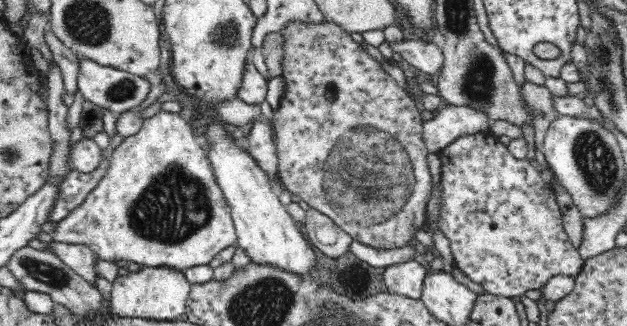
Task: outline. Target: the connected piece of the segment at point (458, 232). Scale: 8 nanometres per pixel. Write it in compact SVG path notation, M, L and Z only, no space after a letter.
M478 132L478 134L467 134L467 136L454 140L454 142L446 146L438 156L441 160L441 210L437 221L429 222L426 218L425 224L428 225L432 231L440 230L445 234L446 238L450 241L454 265L460 268L471 281L482 285L488 294L510 298L524 295L527 290L544 288L544 285L550 280L549 278L551 276L574 275L575 278L578 272L580 272L584 260L579 255L579 250L576 249L576 247L570 243L570 239L568 239L568 235L563 227L563 212L560 210L556 193L552 190L551 185L542 179L540 171L536 170L530 161L527 159L518 160L515 156L512 156L508 148L504 146L502 142L499 142L496 137L493 137L492 134L482 132Z

